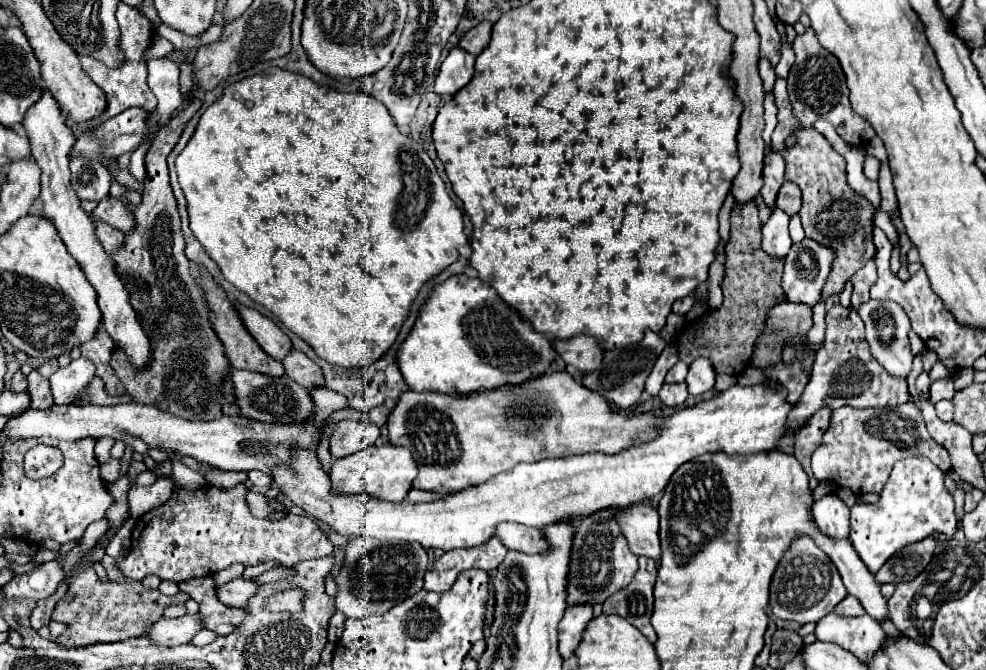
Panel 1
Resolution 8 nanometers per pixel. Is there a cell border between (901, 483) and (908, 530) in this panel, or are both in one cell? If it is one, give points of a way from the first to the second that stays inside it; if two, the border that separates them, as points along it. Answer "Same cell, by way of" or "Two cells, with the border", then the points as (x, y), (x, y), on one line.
Same cell, by way of (904, 523)

